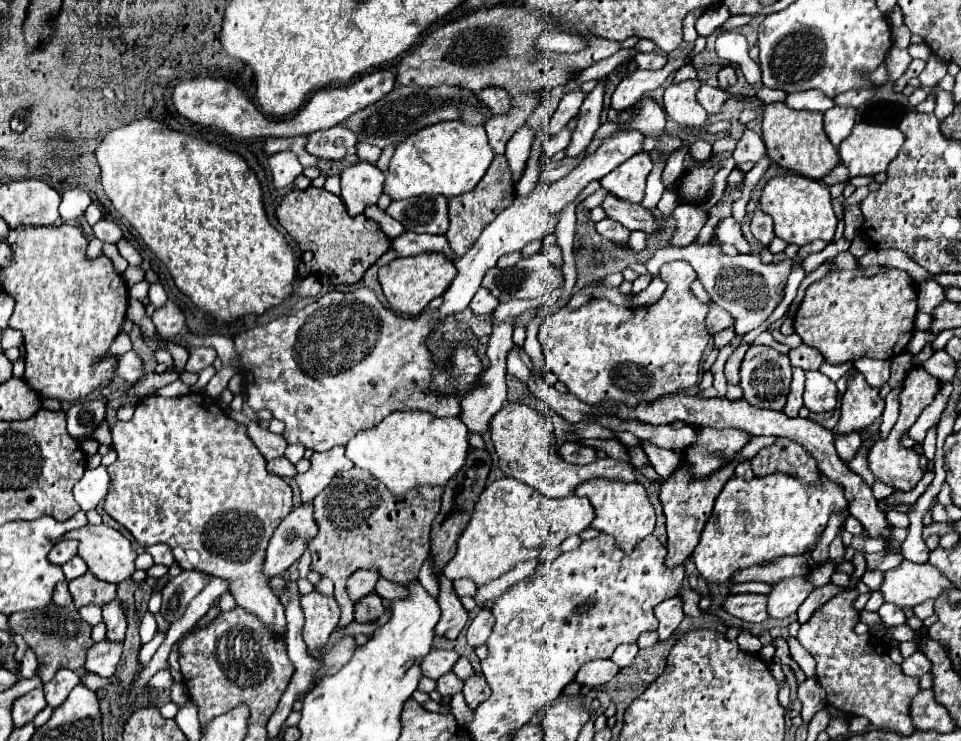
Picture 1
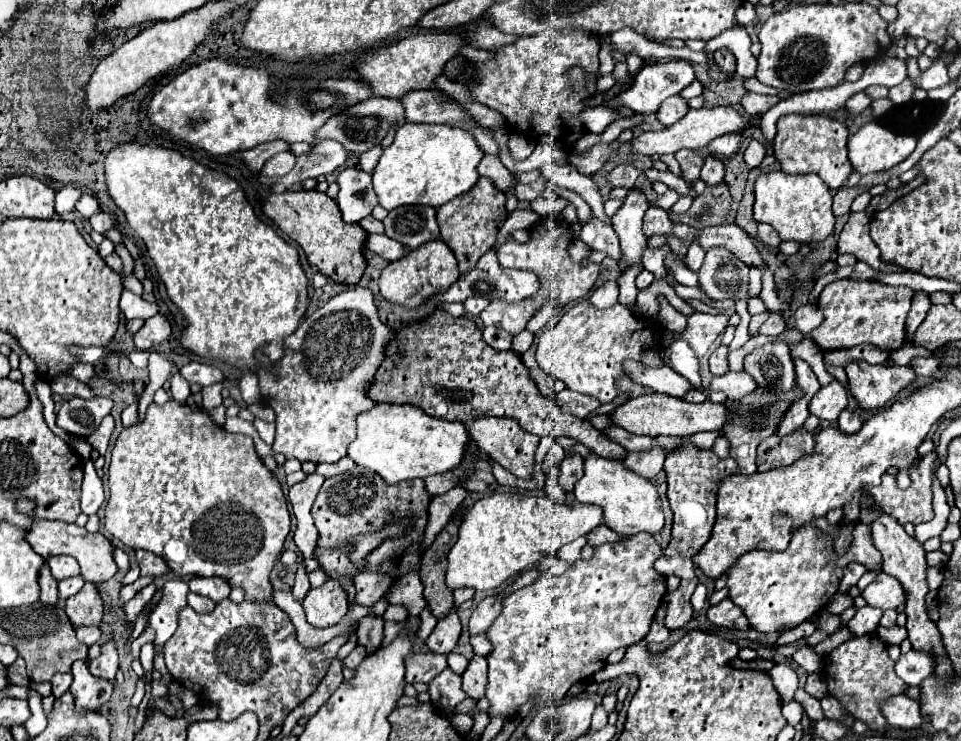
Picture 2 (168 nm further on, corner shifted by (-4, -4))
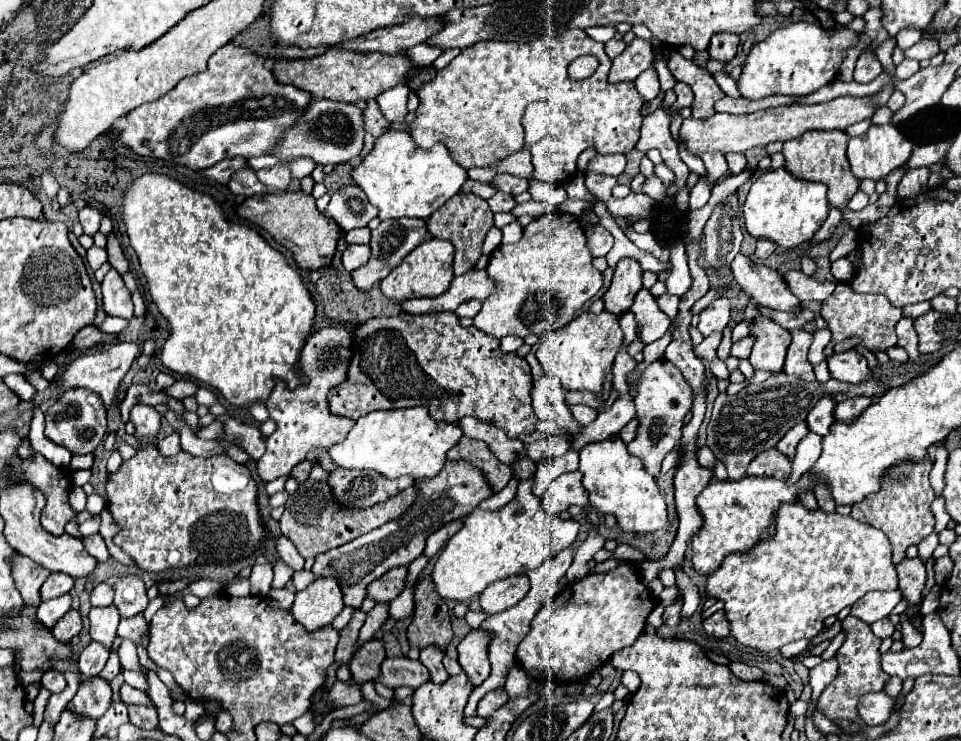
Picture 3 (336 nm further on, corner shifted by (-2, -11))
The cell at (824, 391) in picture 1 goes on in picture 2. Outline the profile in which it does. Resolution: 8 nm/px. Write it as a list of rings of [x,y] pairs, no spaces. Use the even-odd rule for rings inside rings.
[[[837,380],[823,386],[809,400],[809,412],[827,422],[835,422],[845,406],[847,406],[847,388]]]

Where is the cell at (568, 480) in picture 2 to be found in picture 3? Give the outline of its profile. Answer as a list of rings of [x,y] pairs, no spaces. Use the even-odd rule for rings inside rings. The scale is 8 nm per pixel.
[[[563,473],[557,477],[543,495],[543,509],[551,515],[565,511],[569,505],[587,507],[587,493],[581,489],[581,473]]]

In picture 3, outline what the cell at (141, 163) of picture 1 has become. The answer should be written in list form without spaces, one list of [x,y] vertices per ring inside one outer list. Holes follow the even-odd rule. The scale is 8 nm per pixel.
[[[143,173],[141,177],[137,177],[123,193],[123,221],[127,225],[127,235],[129,235],[129,243],[131,247],[135,249],[137,257],[139,257],[139,265],[141,265],[141,271],[143,275],[147,277],[147,283],[149,283],[149,291],[151,291],[151,297],[157,305],[157,309],[161,311],[161,315],[169,321],[171,325],[171,335],[167,339],[167,343],[163,345],[163,353],[161,353],[161,361],[163,365],[177,373],[177,375],[189,375],[189,377],[195,377],[199,379],[201,383],[207,383],[215,389],[219,389],[223,393],[223,397],[235,405],[235,407],[247,407],[251,401],[265,401],[273,389],[273,379],[279,377],[279,379],[285,379],[287,381],[287,387],[289,389],[295,389],[297,385],[301,385],[305,379],[297,375],[295,371],[295,363],[297,363],[297,357],[299,357],[299,351],[307,339],[307,335],[311,333],[311,325],[313,325],[313,317],[315,317],[315,303],[307,291],[307,287],[303,285],[301,281],[301,275],[287,263],[285,255],[277,249],[273,249],[253,227],[249,225],[237,225],[237,223],[231,223],[227,217],[225,217],[225,211],[221,209],[221,205],[211,197],[211,195],[205,195],[205,193],[199,193],[199,191],[193,191],[189,189],[187,185],[179,183],[177,179],[171,179],[167,175],[161,175],[161,173]]]

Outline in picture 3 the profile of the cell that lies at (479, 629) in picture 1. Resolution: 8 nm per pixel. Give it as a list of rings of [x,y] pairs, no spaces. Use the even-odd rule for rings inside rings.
[[[515,575],[503,581],[495,581],[495,585],[489,585],[485,593],[479,597],[481,609],[487,615],[495,615],[501,611],[511,609],[517,605],[529,591],[527,575]]]

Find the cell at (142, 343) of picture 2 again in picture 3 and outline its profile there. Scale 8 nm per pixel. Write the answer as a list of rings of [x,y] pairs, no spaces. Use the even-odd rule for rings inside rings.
[[[115,343],[111,345],[107,351],[95,351],[95,353],[89,353],[89,355],[81,355],[77,357],[75,361],[71,361],[61,377],[61,385],[63,389],[69,389],[69,387],[87,387],[95,393],[101,395],[101,399],[105,401],[106,410],[111,405],[111,399],[113,399],[113,393],[117,391],[117,385],[121,383],[121,379],[125,377],[125,373],[129,371],[131,363],[137,359],[141,347],[137,343]]]

